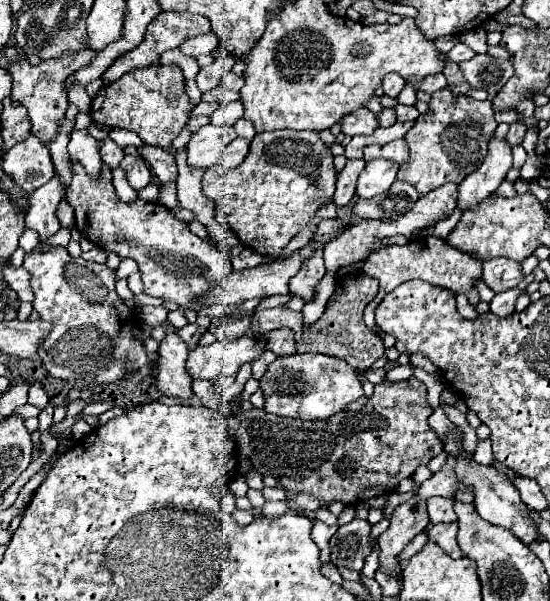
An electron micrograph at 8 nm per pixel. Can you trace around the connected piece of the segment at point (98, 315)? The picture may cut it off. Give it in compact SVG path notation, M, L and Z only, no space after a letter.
M49 246L45 252L27 252L23 268L31 274L31 288L35 292L33 308L39 312L41 320L53 322L53 330L43 338L39 346L39 358L51 376L65 382L75 382L81 388L107 386L119 382L125 378L125 374L139 370L149 362L143 340L139 340L133 332L133 328L139 324L137 314L115 292L115 270L111 270L107 264L73 258L67 248Z

